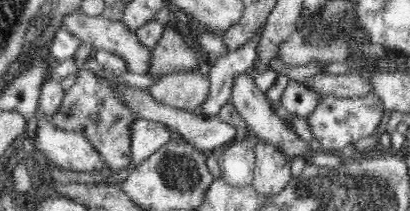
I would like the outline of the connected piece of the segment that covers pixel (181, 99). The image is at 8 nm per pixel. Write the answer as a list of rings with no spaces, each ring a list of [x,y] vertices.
[[[205,68],[189,72],[173,72],[161,76],[150,87],[151,96],[164,104],[187,111],[199,109],[207,99],[210,79]]]

